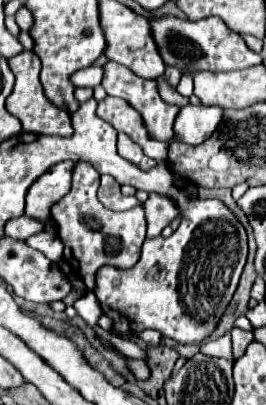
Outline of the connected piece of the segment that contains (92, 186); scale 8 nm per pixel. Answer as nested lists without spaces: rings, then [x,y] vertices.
[[[79,162],[73,172],[73,188],[51,206],[51,220],[55,222],[57,234],[65,244],[65,260],[73,266],[73,270],[89,290],[95,290],[95,276],[101,266],[109,264],[119,270],[129,270],[135,266],[141,254],[147,226],[141,206],[127,212],[107,210],[97,198],[97,188],[97,170],[87,162]]]

